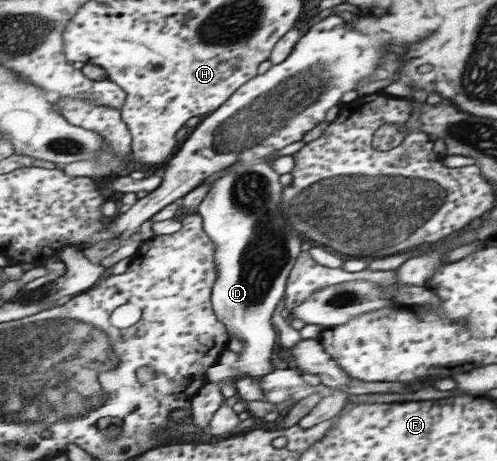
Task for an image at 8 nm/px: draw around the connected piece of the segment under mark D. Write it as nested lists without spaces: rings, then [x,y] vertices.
[[[253,160],[238,161],[232,168],[234,170],[230,170],[212,183],[208,195],[197,210],[203,218],[210,239],[217,245],[218,278],[213,286],[214,312],[217,313],[218,320],[226,324],[231,336],[243,344],[235,363],[215,364],[209,370],[209,383],[259,378],[275,371],[272,356],[274,348],[279,346],[280,337],[277,328],[272,324],[272,314],[276,312],[282,298],[285,298],[289,271],[292,270],[300,252],[301,232],[295,229],[285,211],[285,186],[280,184],[280,176],[272,170],[272,166],[264,160]]]

